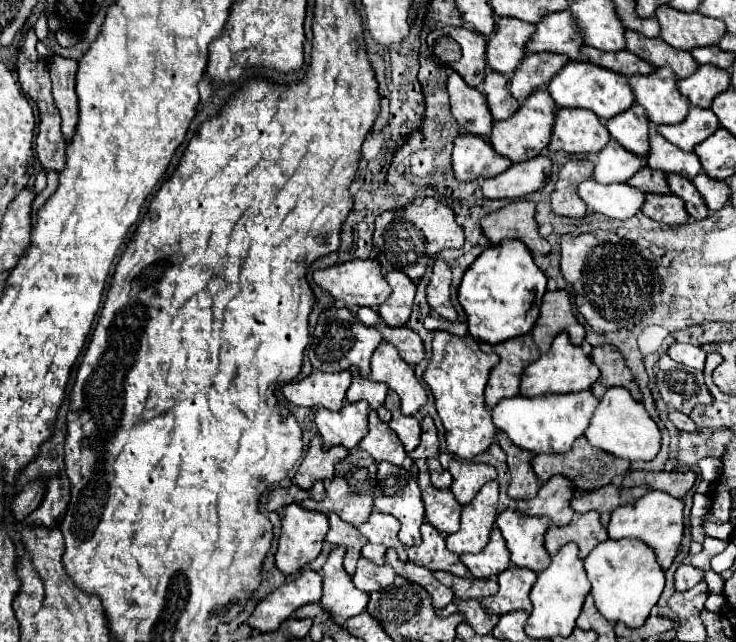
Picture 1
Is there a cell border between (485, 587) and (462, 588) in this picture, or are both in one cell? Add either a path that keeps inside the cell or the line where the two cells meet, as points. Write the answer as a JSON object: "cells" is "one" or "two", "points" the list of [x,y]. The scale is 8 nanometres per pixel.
{"cells":"one","points":[[463,593]]}

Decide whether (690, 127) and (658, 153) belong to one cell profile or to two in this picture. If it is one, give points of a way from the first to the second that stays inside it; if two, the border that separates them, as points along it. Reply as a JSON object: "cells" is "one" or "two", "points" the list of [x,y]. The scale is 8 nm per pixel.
{"cells":"two","points":[[654,129],[682,151],[694,151]]}

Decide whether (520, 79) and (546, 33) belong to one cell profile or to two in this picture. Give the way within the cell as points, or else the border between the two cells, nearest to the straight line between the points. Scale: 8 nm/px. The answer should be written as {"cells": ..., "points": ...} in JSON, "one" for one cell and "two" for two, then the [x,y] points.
{"cells":"two","points":[[526,53],[532,54],[541,52],[552,52],[568,56],[570,61]]}

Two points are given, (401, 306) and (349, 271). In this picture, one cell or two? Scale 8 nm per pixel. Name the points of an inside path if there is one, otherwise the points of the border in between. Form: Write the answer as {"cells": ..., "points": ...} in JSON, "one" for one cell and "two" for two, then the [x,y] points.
{"cells":"two","points":[[377,308],[385,300],[389,299],[392,292],[391,286],[385,280],[384,273]]}

